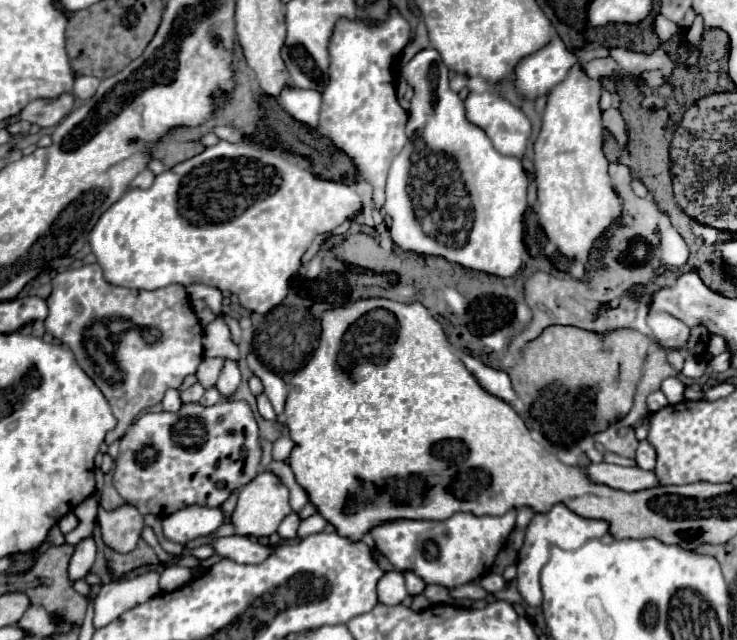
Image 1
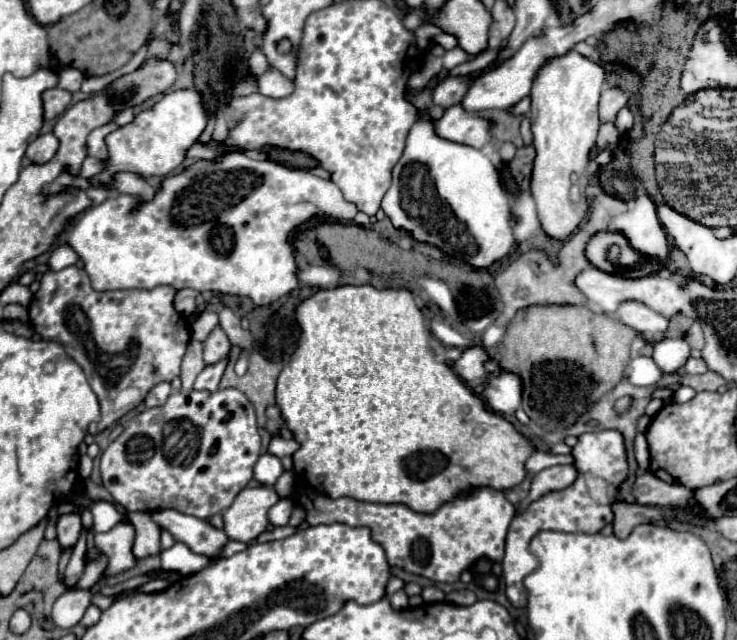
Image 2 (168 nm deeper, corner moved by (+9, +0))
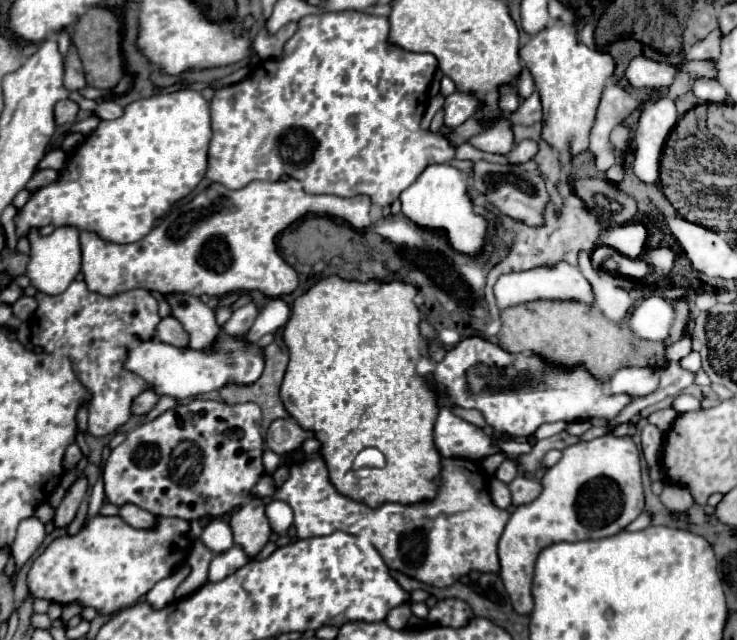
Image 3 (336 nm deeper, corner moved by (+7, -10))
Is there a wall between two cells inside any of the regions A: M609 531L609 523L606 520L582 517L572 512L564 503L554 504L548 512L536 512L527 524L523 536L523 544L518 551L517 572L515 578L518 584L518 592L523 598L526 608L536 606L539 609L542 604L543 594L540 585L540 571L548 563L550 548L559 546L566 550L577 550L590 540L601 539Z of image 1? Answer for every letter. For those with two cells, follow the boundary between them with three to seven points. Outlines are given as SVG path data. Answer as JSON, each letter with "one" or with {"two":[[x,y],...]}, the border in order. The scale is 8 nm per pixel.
{"A":"one"}

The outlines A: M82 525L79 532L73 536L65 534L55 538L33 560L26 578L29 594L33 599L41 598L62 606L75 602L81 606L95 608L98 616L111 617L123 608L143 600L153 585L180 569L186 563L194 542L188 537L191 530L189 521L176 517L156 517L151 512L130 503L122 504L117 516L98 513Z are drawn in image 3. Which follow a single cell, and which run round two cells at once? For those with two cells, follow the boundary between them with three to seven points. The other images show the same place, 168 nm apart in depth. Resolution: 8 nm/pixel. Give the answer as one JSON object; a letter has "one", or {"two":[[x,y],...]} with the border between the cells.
{"A":{"two":[[119,515],[129,525],[136,528],[151,527],[156,517]]}}

